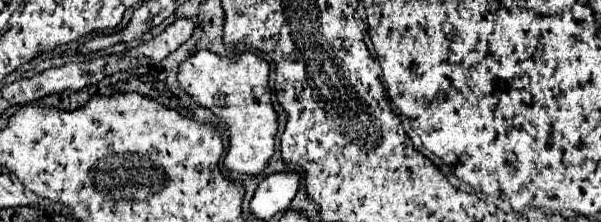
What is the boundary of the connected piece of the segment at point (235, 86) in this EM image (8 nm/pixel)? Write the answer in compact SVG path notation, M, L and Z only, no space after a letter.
M197 50L197 54L193 54L191 58L187 58L181 66L179 66L179 82L181 88L201 106L209 108L217 120L227 122L229 130L231 130L231 146L229 152L225 156L225 168L239 172L239 174L251 174L257 176L265 170L267 162L271 160L273 152L275 152L275 134L279 128L277 122L277 112L273 108L271 102L271 88L269 88L269 62L265 62L263 58L251 54L251 52L243 52L235 58L221 58L209 50Z

